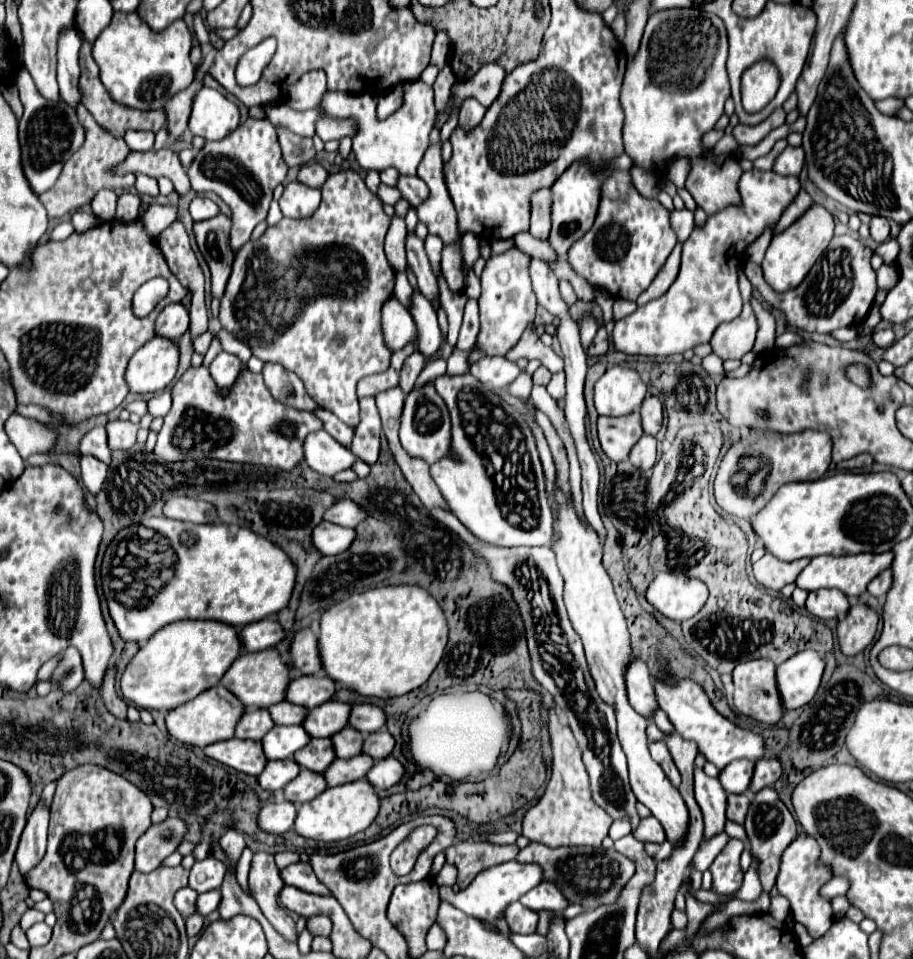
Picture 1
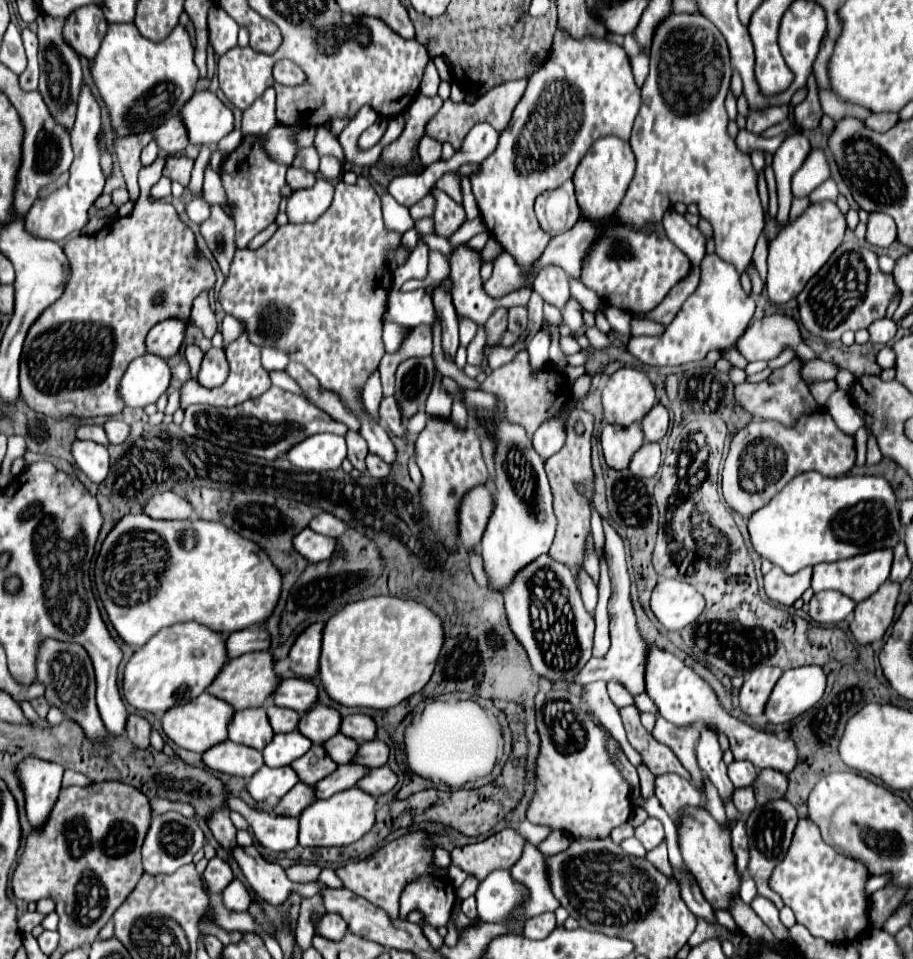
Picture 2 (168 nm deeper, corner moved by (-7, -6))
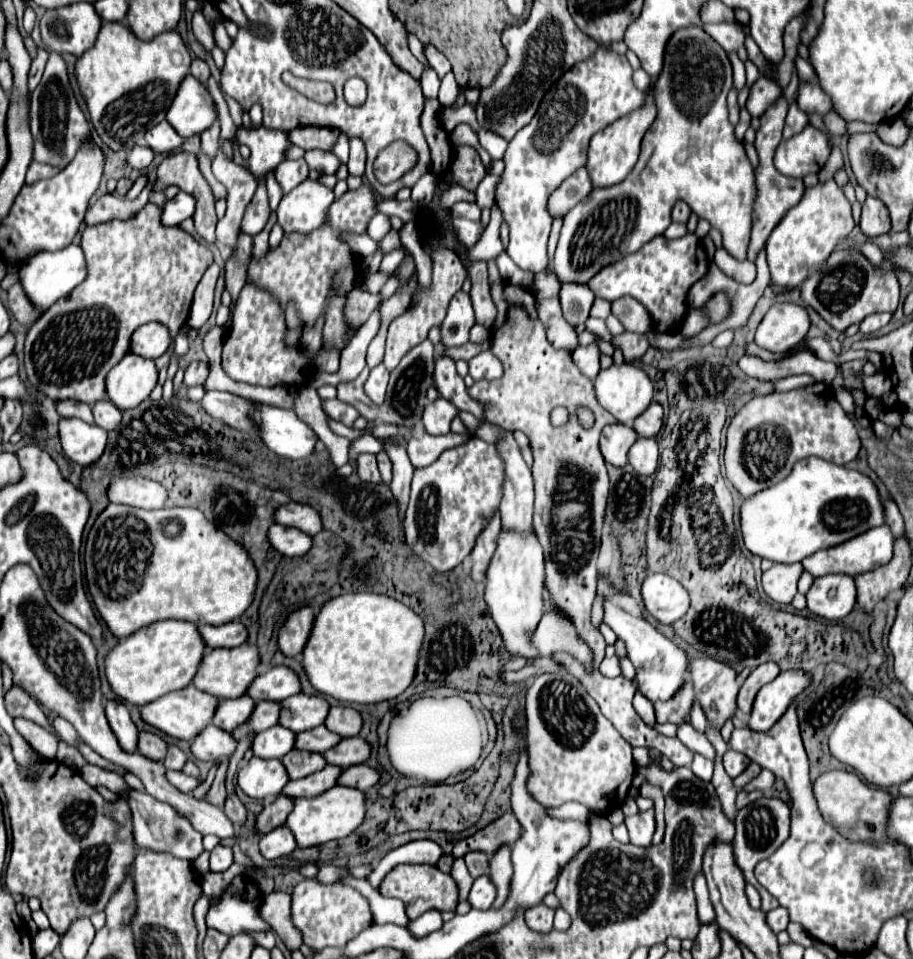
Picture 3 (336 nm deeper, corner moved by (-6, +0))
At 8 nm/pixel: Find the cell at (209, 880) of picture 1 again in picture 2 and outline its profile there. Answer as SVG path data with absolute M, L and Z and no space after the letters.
M214 857L214 859L210 859L202 879L204 879L206 889L210 893L216 893L216 891L224 891L226 889L226 885L234 879L234 873L232 873L230 865L222 857Z

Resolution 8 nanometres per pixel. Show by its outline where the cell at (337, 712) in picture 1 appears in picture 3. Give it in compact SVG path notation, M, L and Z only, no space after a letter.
M299 693L281 703L279 725L291 729L293 733L301 733L323 725L327 713L329 703L323 697L309 697L305 693Z

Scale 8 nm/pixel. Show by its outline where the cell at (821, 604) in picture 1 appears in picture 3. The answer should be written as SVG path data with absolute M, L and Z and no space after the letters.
M825 575L813 581L807 593L807 609L829 621L843 619L855 603L855 583L849 575Z

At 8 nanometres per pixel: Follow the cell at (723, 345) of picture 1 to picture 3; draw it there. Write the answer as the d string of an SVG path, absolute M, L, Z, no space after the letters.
M795 303L773 305L755 331L755 343L771 353L787 353L809 331L805 307Z

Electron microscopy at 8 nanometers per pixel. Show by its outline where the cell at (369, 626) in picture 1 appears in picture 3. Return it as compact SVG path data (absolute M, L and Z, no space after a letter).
M349 593L327 601L315 617L311 637L303 651L303 667L311 685L341 703L379 703L401 695L415 679L415 663L423 647L423 619L411 607L377 593Z

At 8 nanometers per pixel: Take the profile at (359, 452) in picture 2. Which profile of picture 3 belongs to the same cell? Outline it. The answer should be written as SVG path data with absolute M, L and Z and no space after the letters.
M361 453L357 457L357 471L359 471L359 477L363 481L371 481L371 483L381 483L381 475L377 471L377 461L375 461L375 455L369 455L369 453Z

